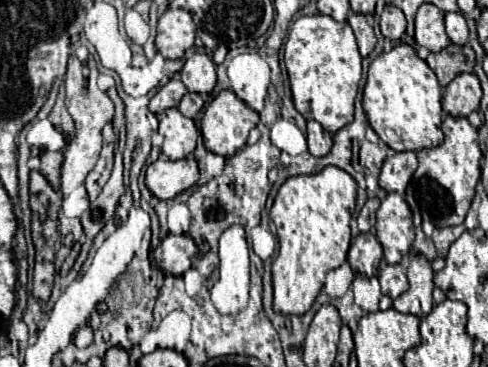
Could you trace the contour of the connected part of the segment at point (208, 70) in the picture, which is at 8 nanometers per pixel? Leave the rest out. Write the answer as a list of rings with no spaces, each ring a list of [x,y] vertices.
[[[194,53],[180,71],[180,81],[190,93],[212,93],[216,85],[216,65],[206,53]]]

